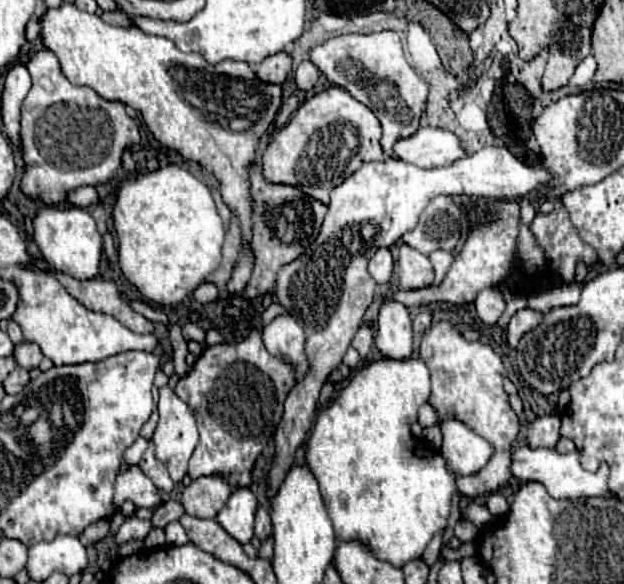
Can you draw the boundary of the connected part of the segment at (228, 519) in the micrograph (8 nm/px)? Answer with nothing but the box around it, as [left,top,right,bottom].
[218,488,258,544]

